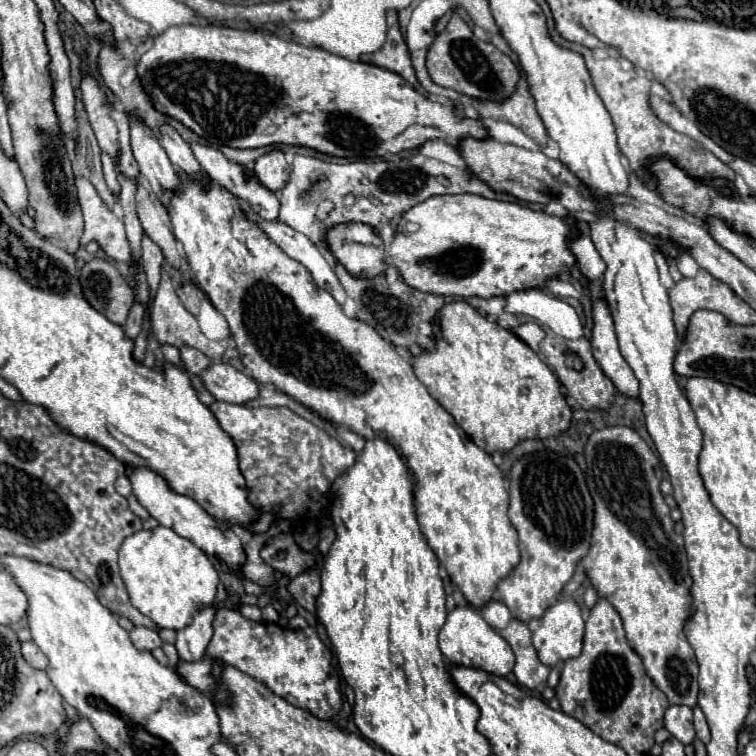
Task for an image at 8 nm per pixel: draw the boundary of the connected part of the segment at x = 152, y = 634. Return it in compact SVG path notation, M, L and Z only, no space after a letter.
M134 627L130 631L130 639L138 649L146 649L146 651L152 651L152 649L162 645L158 633L152 629L146 629L146 627Z

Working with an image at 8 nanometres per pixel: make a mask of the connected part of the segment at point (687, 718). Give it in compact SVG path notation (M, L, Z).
M672 705L666 709L664 715L664 725L666 729L684 745L692 743L696 737L694 725L692 725L692 709L686 705Z

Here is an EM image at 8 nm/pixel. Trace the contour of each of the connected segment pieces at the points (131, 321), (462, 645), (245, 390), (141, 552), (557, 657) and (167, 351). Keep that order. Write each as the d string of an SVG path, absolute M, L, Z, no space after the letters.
M136 299L132 309L130 309L130 313L128 313L128 319L124 323L124 331L126 331L128 337L134 339L140 333L140 329L142 329L142 315L144 315L144 305Z
M456 607L448 613L446 623L440 629L440 651L442 655L454 663L464 667L478 667L488 673L506 677L514 667L514 653L510 645L482 619L482 615L472 607Z
M212 361L208 369L200 373L200 381L202 387L214 395L214 399L226 403L244 405L258 395L258 383L228 363Z
M170 527L142 529L124 539L118 551L120 575L130 595L130 603L162 629L182 629L192 621L192 613L214 603L218 571L210 557Z
M560 599L546 609L542 625L532 633L534 649L544 665L554 667L566 659L578 657L584 639L584 619L572 599Z
M160 345L160 351L162 351L162 355L164 355L166 361L174 363L176 367L184 367L182 361L180 361L180 351L178 351L178 347L174 347L174 345Z

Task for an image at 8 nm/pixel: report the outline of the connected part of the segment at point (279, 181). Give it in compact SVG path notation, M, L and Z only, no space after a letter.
M274 149L260 159L256 159L254 173L258 175L260 183L268 187L270 191L280 191L288 183L290 177L290 165L284 159L284 153L280 149Z

